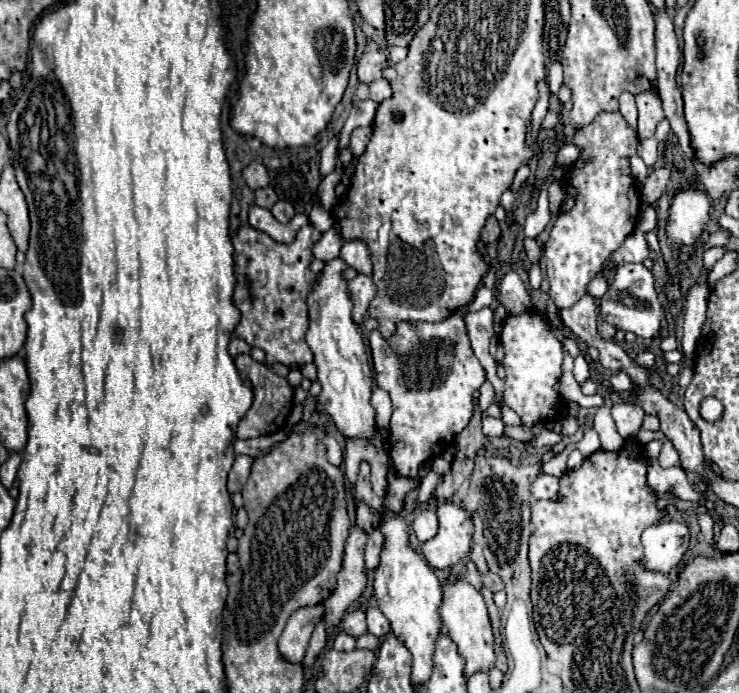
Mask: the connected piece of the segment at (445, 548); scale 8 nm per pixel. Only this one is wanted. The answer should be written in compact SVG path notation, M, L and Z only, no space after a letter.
M438 500L438 534L422 546L422 554L432 568L448 570L470 554L474 524L472 516L456 502Z

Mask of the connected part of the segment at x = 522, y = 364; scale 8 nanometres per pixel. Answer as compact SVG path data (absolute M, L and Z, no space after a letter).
M528 310L520 316L508 316L504 320L504 328L500 334L500 342L504 346L504 404L512 408L520 416L520 426L532 428L538 422L550 422L560 416L560 400L558 382L562 376L564 350L558 338L550 332L546 320Z

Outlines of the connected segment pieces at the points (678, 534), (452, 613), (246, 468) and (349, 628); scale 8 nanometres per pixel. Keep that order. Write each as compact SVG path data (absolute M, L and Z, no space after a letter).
M664 520L662 524L644 530L642 546L644 566L668 574L686 554L690 546L690 530L682 522Z
M452 572L442 588L442 606L440 606L442 626L448 630L450 638L458 644L458 652L466 658L466 676L474 672L484 672L494 666L494 636L490 628L488 608L478 588L468 584L464 578L460 578L456 572Z
M236 456L234 460L234 466L228 474L228 492L234 494L234 492L240 492L242 486L246 484L246 478L250 474L250 468L252 468L252 458L250 456Z
M352 610L352 612L346 612L344 618L342 618L342 630L354 638L362 636L366 632L366 614L364 610Z

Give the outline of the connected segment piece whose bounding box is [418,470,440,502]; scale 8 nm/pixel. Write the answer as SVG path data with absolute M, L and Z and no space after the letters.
M432 470L422 478L422 482L420 482L420 494L418 494L418 500L420 502L426 502L428 500L428 494L434 492L438 480L440 480L440 476L436 472L432 472Z

